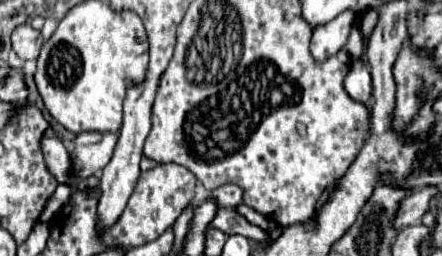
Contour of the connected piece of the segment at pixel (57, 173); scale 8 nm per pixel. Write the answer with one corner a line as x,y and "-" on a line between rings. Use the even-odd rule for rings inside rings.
47,128
41,136
41,150
45,156
45,164
49,168
49,172
59,180
59,178
67,178
67,148
65,144
59,140
59,136
55,134
53,128

